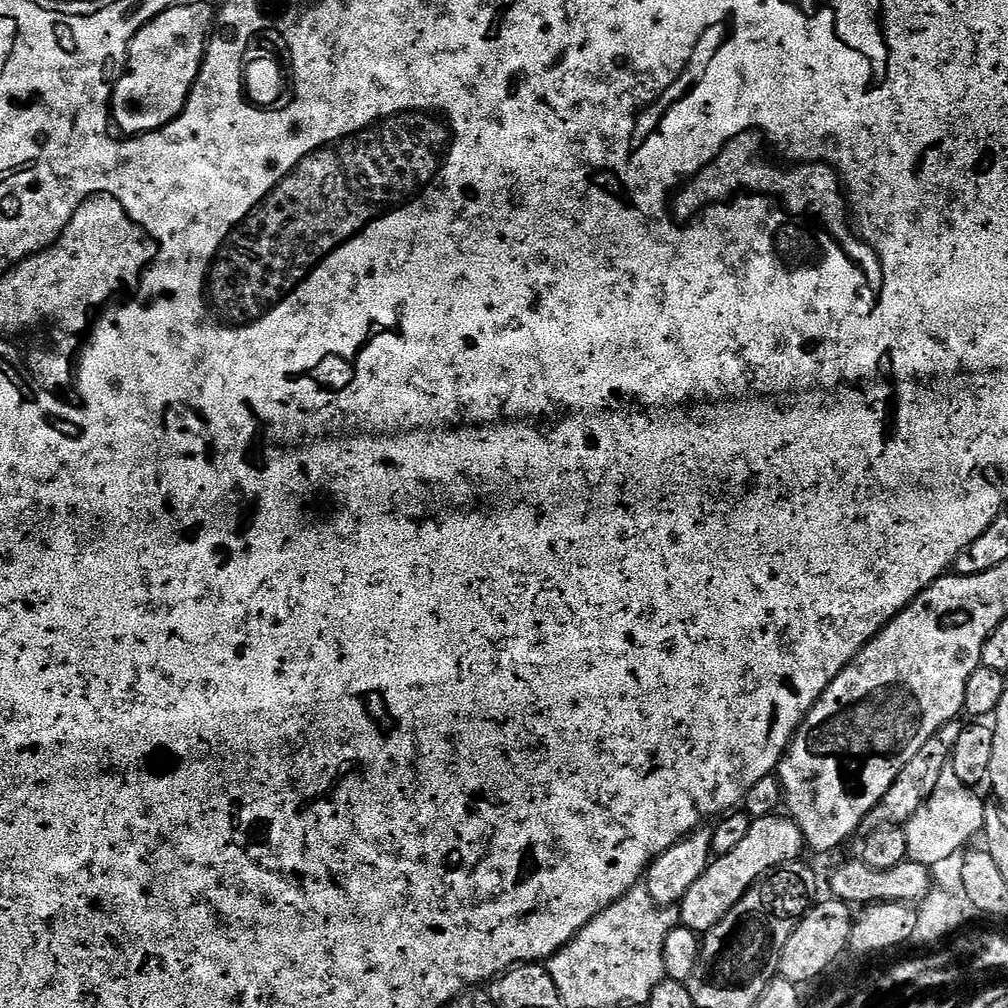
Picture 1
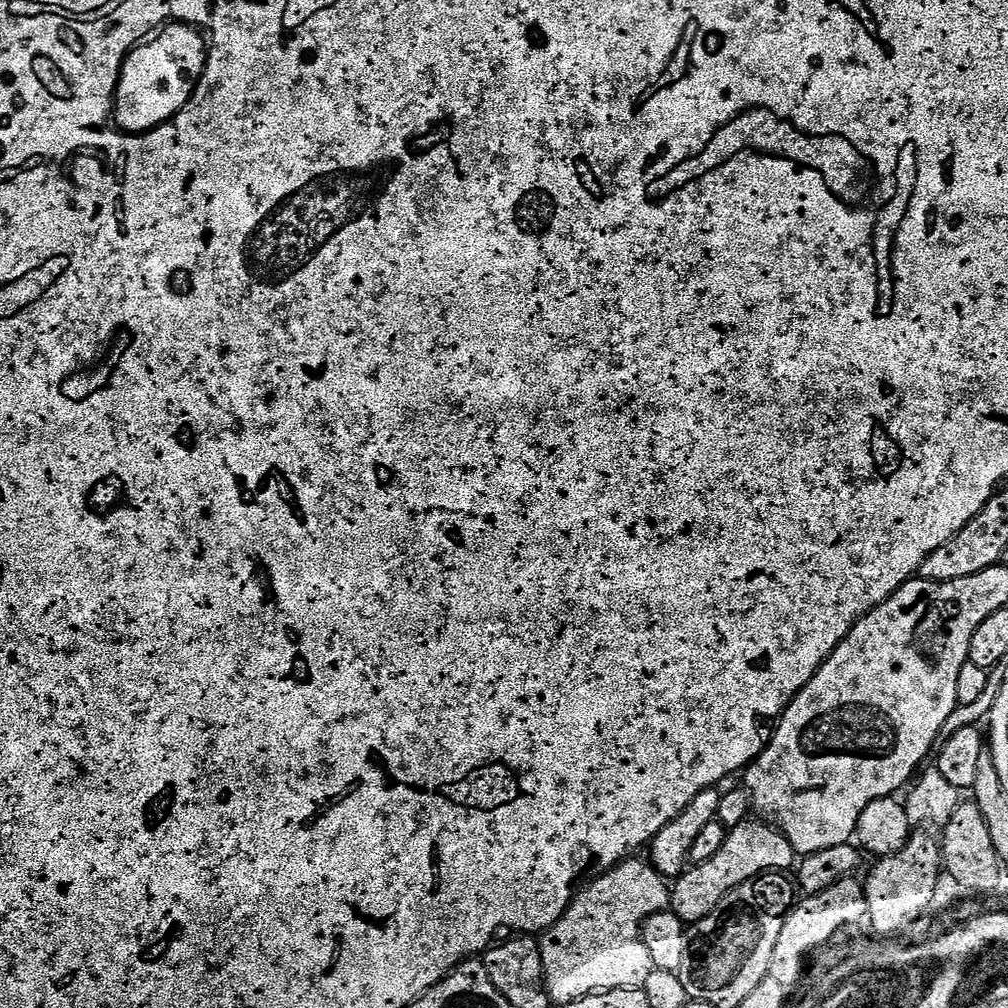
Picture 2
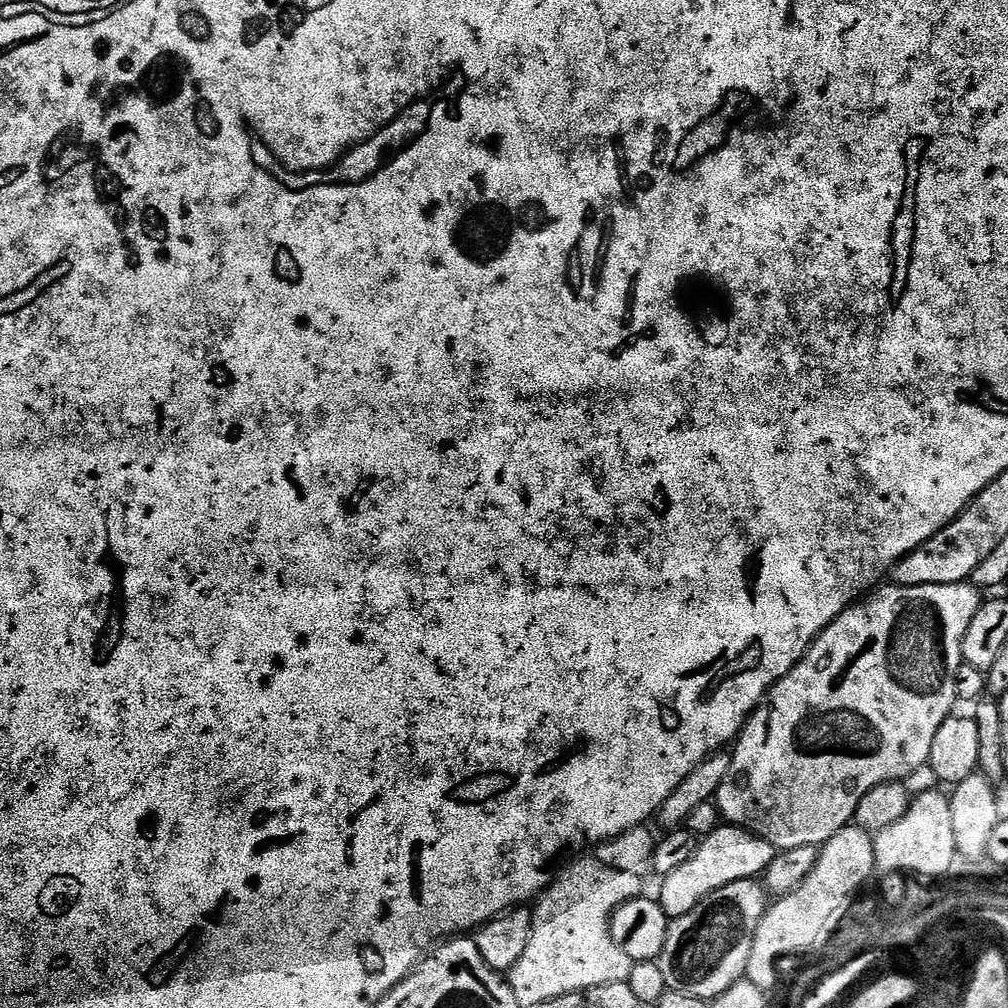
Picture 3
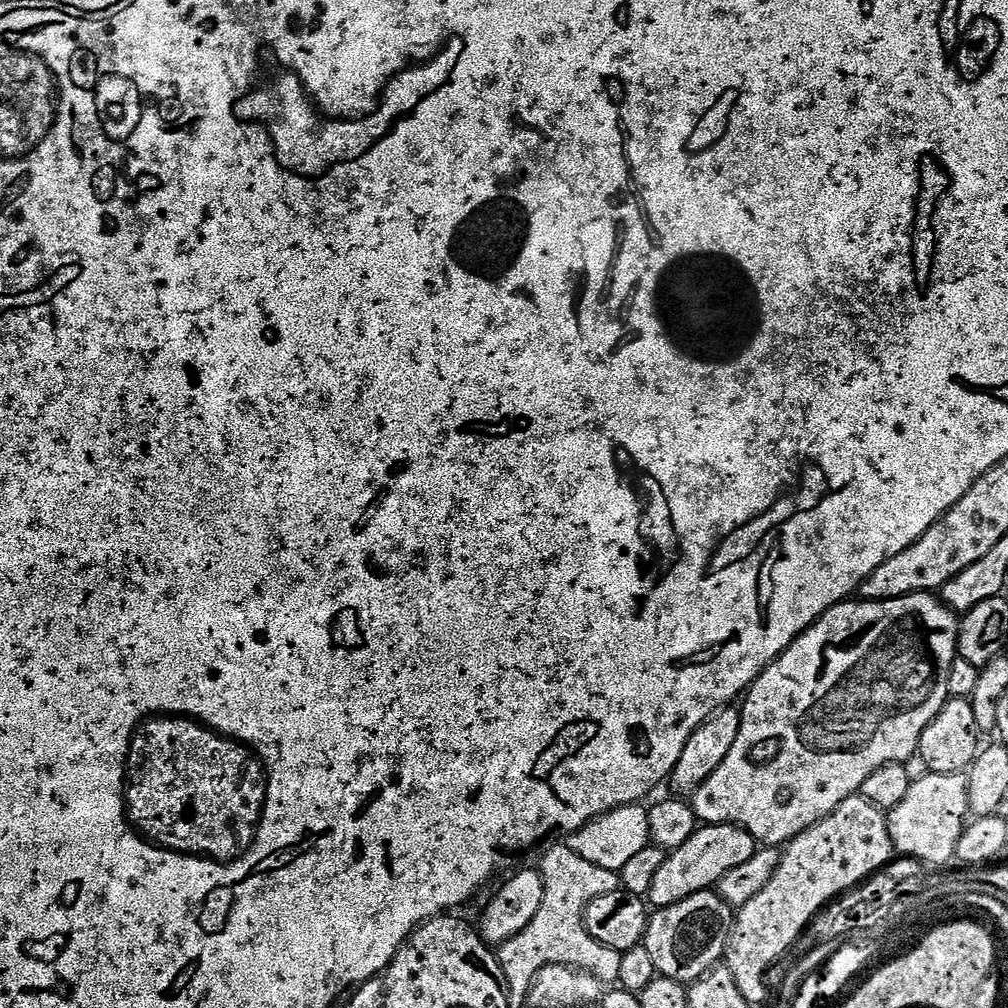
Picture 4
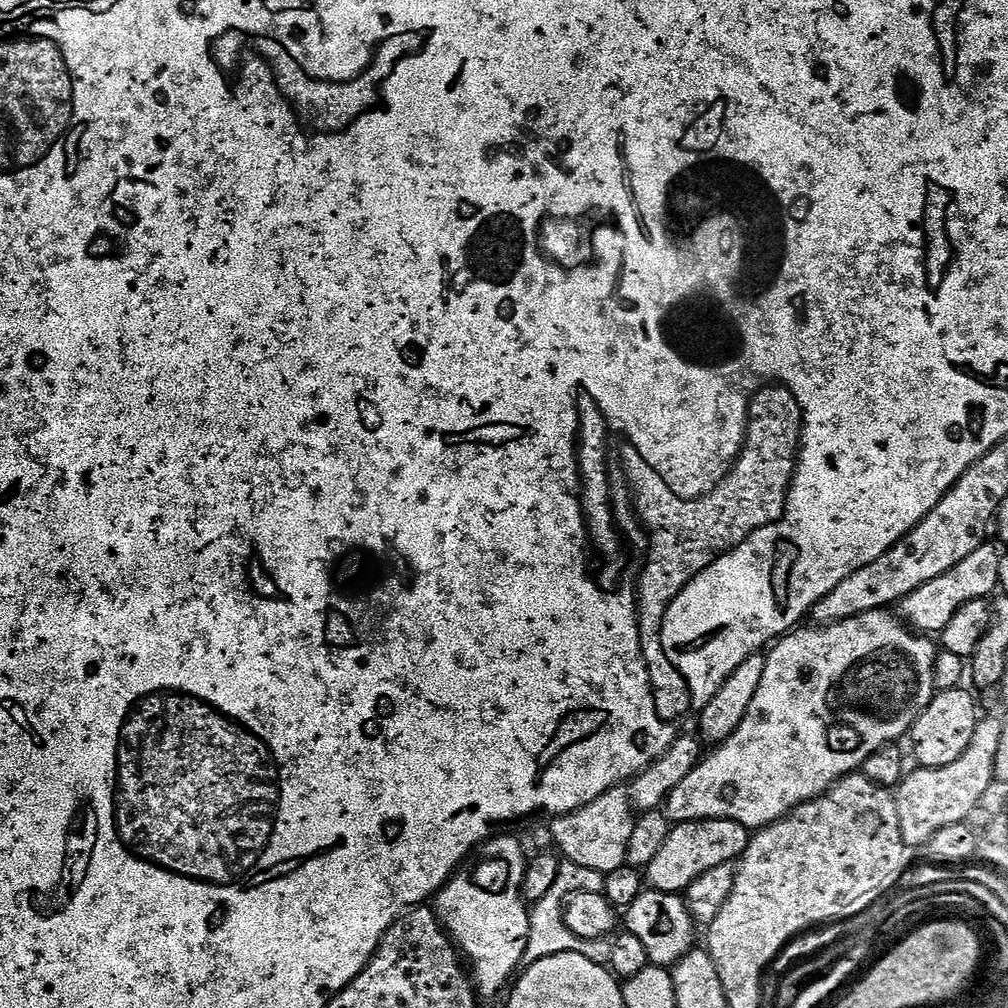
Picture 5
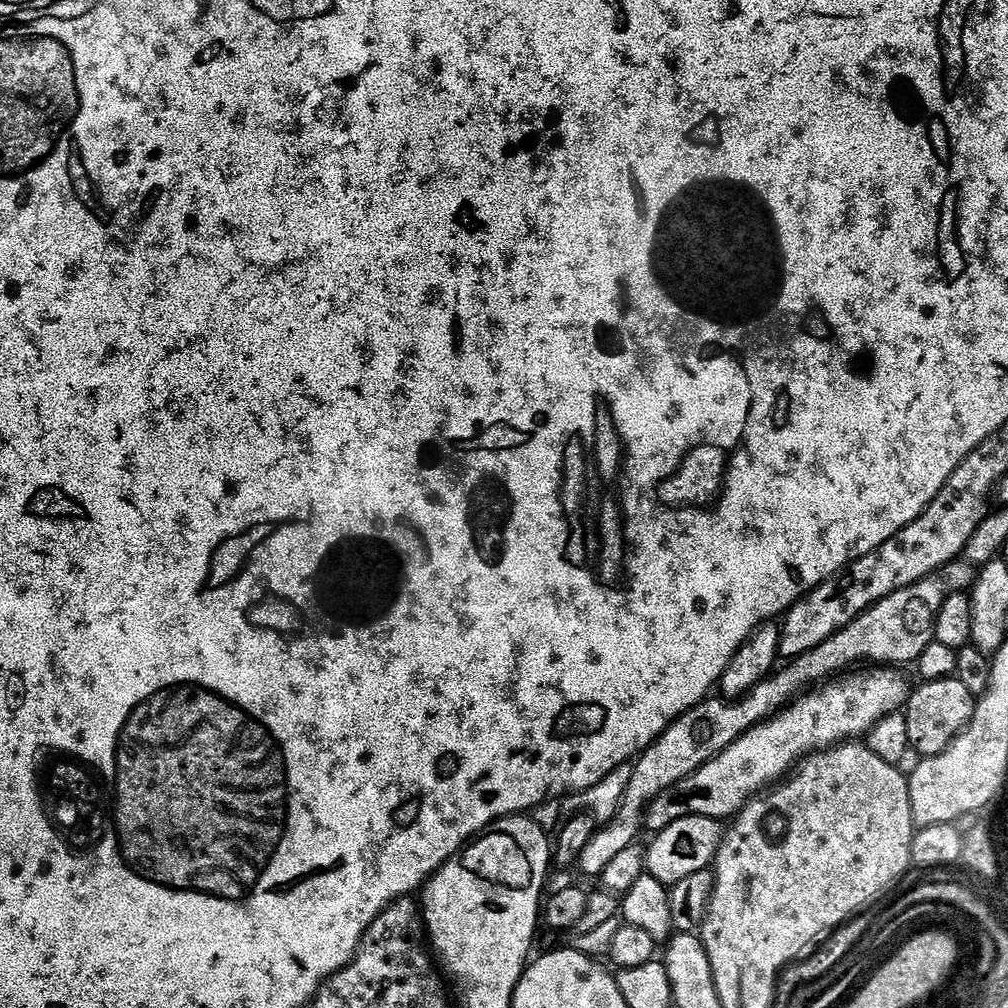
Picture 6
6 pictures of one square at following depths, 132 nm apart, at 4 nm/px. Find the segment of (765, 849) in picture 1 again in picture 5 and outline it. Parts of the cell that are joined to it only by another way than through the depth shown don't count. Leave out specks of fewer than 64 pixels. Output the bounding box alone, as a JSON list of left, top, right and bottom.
[646,820,750,893]

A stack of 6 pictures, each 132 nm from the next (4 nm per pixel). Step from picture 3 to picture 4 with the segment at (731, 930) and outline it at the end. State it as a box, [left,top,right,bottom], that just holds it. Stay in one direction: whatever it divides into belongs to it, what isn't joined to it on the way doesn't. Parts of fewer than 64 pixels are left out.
[642,891,733,986]

